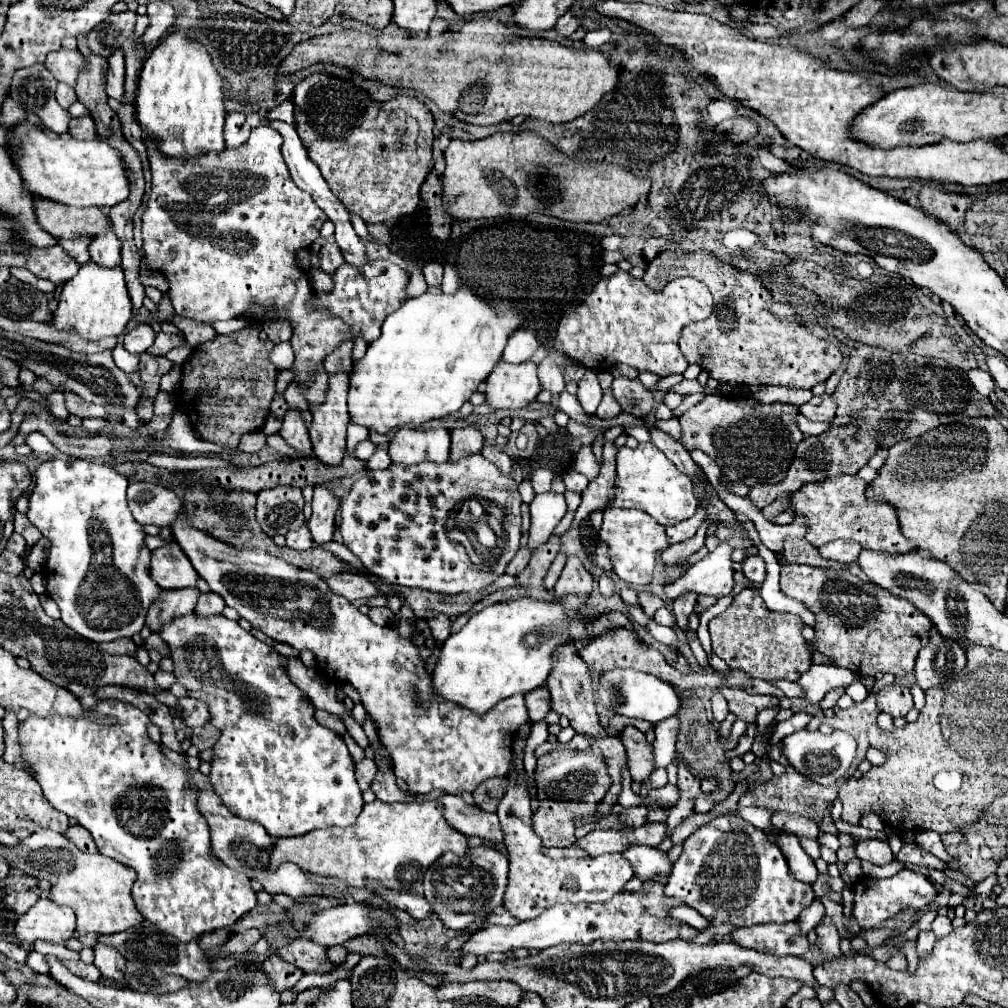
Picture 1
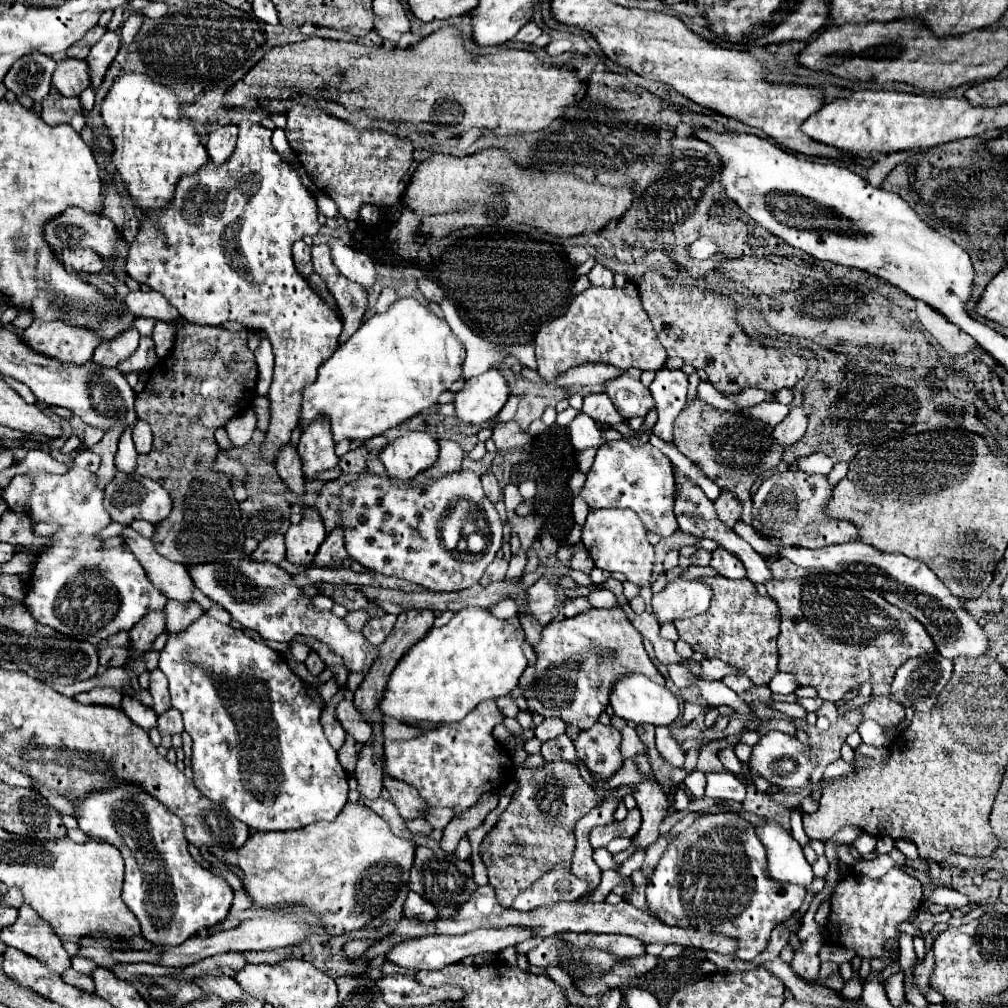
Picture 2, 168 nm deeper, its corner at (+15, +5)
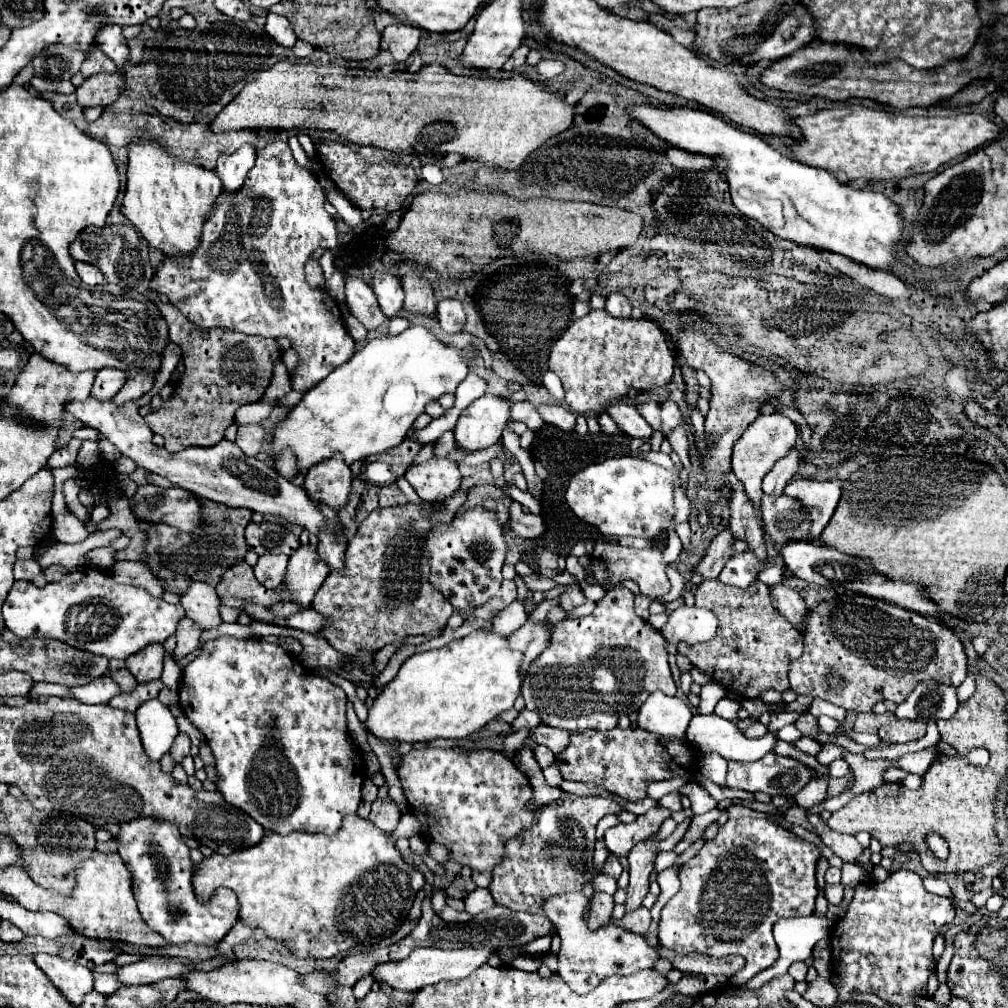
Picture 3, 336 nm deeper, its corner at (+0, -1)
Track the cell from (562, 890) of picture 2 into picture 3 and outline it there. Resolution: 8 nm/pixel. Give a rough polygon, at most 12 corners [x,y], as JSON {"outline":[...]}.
{"outline":[[581,891],[555,895],[543,913],[557,927],[559,975],[579,995],[603,977],[651,969],[643,935],[591,931]]}

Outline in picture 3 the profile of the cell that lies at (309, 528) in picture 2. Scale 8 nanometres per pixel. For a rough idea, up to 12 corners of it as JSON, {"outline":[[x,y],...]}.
{"outline":[[301,545],[289,559],[287,589],[309,605],[329,573],[315,545]]}

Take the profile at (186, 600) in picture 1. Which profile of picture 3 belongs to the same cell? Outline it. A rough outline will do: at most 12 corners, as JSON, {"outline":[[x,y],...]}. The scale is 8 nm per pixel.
{"outline":[[151,643],[125,661],[137,681],[161,677],[163,643]]}

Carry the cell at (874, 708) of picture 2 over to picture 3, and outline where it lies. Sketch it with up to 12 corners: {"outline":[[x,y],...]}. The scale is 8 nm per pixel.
{"outline":[[891,719],[877,733],[885,741],[907,743],[925,735],[925,721]]}

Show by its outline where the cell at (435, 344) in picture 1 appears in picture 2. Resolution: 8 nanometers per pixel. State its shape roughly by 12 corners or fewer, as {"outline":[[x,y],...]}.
{"outline":[[416,299],[302,389],[304,431],[368,441],[436,403],[464,347]]}

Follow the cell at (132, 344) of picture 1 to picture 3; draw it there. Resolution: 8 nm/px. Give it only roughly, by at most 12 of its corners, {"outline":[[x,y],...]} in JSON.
{"outline":[[105,367],[97,373],[91,393],[109,401],[127,381],[123,369]]}

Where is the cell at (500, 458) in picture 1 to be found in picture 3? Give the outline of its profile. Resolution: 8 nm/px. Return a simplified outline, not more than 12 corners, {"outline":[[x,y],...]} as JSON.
{"outline":[[519,501],[509,505],[515,537],[537,539],[543,533],[539,515],[523,513]]}

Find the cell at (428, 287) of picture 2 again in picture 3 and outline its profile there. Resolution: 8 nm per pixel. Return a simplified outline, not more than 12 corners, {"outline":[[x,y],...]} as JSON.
{"outline":[[461,301],[437,303],[437,317],[447,333],[463,329],[465,311]]}

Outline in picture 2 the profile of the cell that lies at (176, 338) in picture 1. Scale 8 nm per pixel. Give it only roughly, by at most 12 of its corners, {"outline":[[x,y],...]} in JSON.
{"outline":[[152,337],[116,369],[122,375],[142,373],[158,363]]}

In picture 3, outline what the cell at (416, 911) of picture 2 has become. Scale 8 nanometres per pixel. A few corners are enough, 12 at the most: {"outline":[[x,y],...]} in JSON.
{"outline":[[449,905],[439,911],[447,923],[463,923],[471,919],[465,911],[455,911]]}

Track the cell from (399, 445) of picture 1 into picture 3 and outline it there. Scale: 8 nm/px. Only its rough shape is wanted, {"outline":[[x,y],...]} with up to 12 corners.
{"outline":[[431,457],[405,479],[425,501],[443,501],[461,485],[455,461]]}

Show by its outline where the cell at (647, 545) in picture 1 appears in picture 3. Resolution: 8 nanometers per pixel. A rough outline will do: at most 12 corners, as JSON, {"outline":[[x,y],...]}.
{"outline":[[597,541],[591,573],[601,581],[633,579],[661,599],[671,589],[659,549]]}

